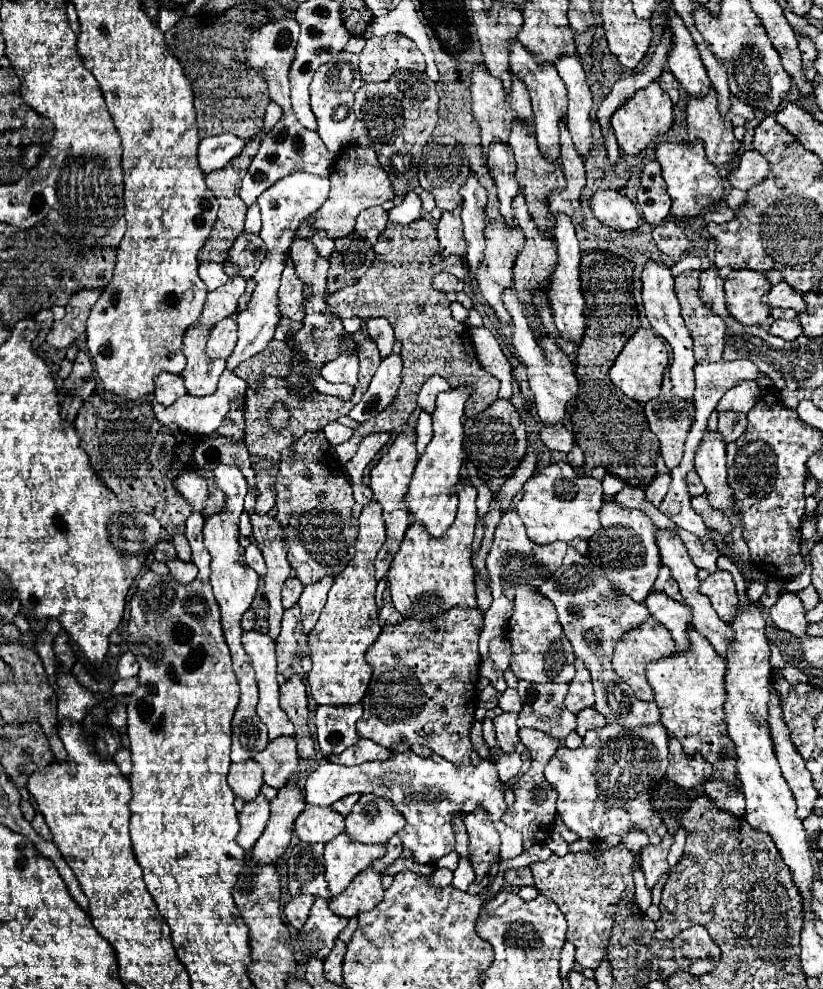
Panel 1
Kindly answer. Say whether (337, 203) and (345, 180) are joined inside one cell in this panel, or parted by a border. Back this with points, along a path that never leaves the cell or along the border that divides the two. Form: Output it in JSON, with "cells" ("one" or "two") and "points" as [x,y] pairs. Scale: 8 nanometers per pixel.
{"cells":"one","points":[[346,191]]}

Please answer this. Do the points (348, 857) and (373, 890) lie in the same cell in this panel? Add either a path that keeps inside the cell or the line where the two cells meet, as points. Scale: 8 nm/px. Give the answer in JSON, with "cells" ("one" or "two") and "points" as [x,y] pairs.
{"cells":"two","points":[[333,897],[345,892],[350,882],[360,872],[371,867]]}

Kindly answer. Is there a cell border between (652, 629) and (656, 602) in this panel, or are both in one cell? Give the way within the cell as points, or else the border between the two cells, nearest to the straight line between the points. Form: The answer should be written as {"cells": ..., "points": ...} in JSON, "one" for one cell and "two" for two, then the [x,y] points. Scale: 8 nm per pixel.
{"cells":"two","points":[[651,617],[656,618],[658,622],[661,622],[670,631],[670,634],[673,636],[678,652]]}

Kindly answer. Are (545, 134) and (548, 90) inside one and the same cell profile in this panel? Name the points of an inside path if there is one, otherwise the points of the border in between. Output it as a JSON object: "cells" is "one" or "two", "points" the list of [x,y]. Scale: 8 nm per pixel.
{"cells":"one","points":[[546,112]]}

